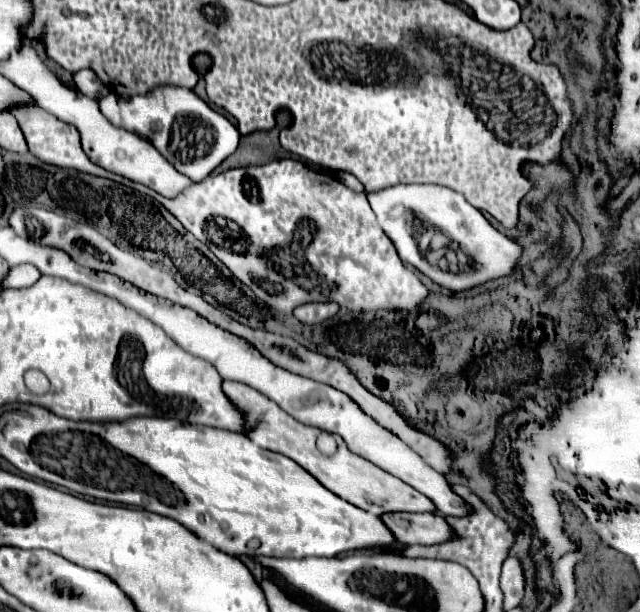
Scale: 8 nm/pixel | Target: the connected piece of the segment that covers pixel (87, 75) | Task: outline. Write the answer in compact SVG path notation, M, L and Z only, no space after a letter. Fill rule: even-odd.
M79 70L73 74L73 80L75 80L75 86L89 98L93 100L99 100L101 96L101 88L103 88L103 82L97 78L97 74L93 74L93 70Z

